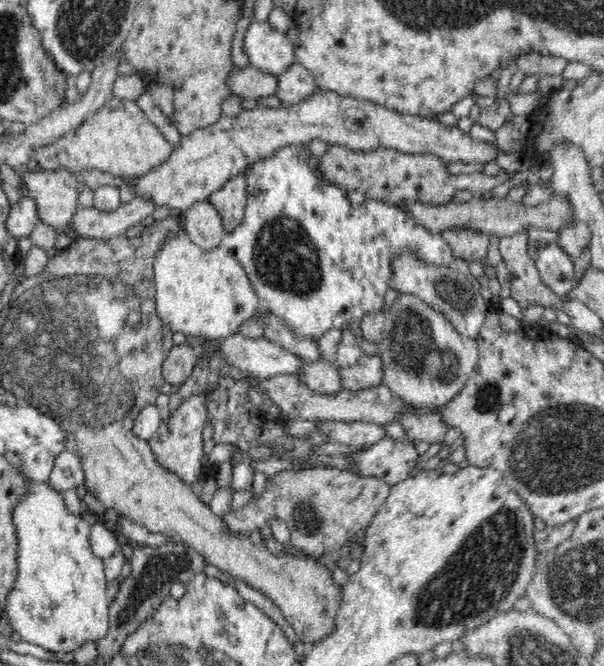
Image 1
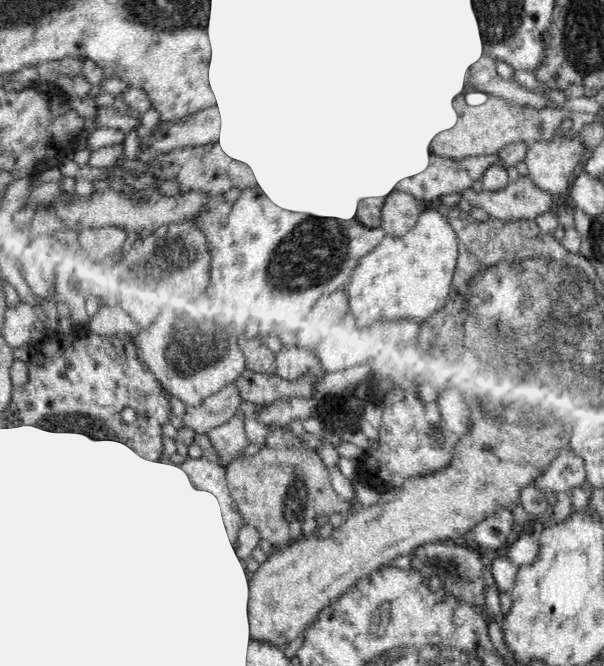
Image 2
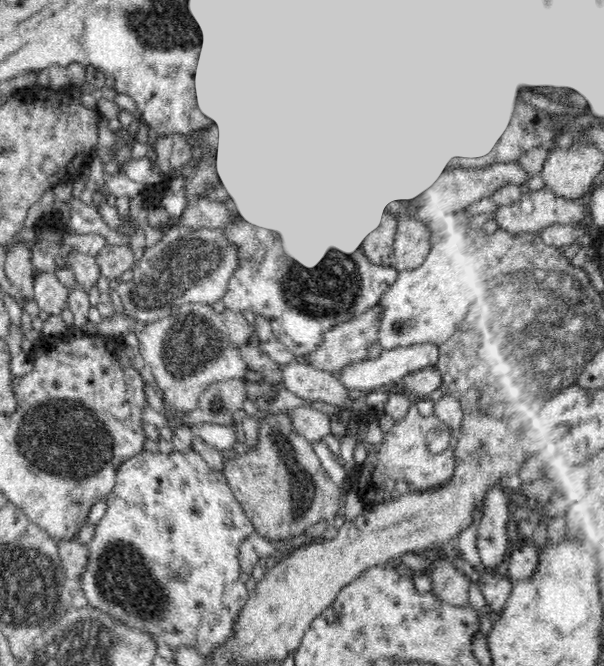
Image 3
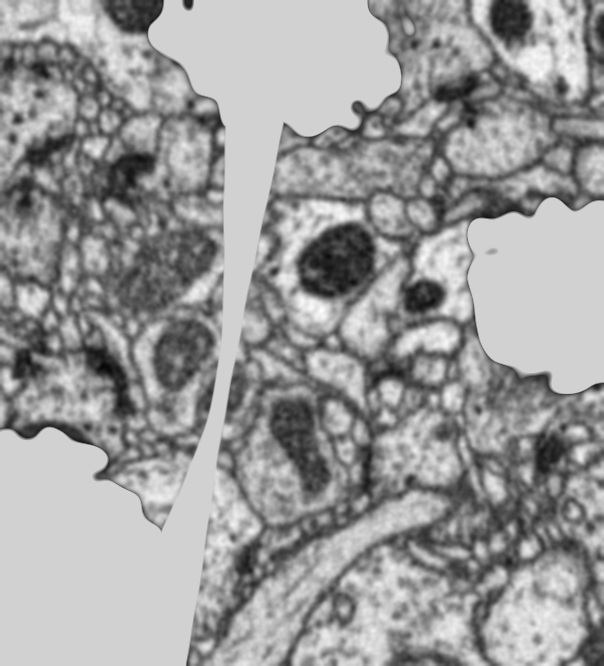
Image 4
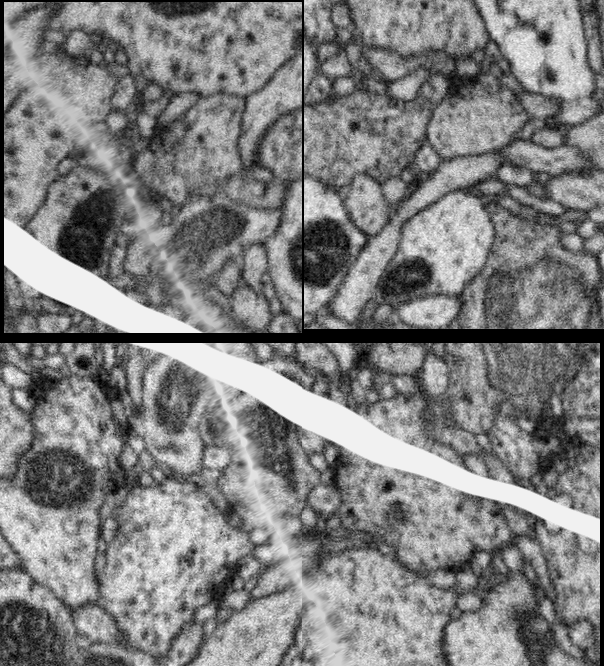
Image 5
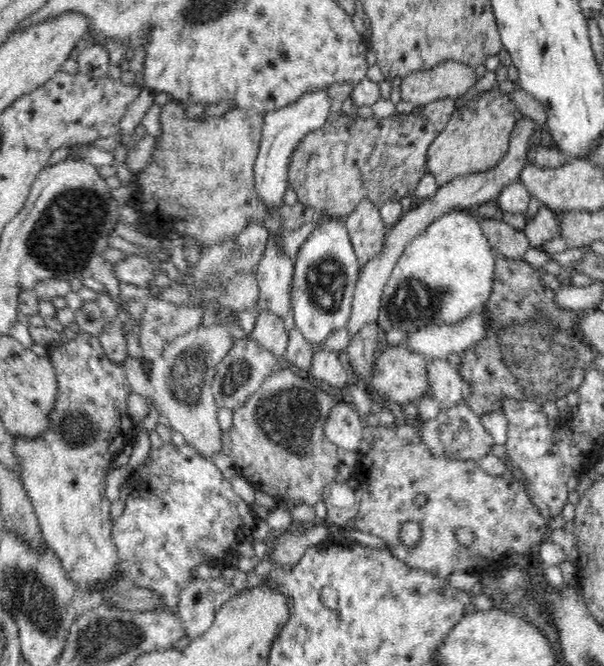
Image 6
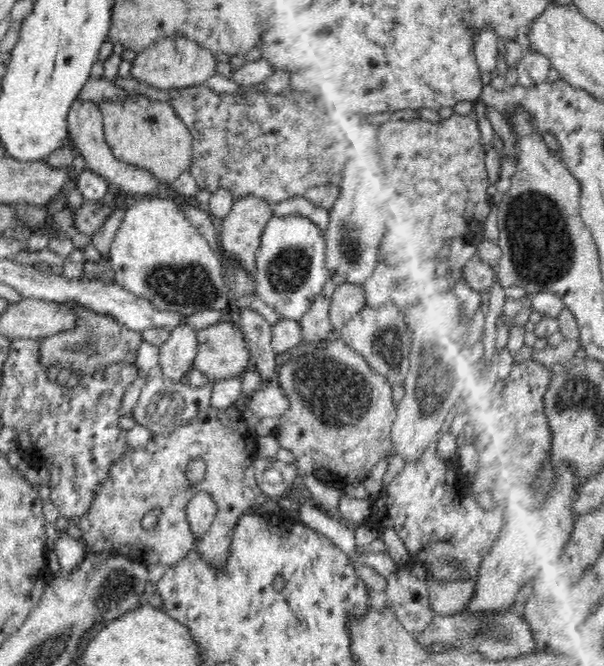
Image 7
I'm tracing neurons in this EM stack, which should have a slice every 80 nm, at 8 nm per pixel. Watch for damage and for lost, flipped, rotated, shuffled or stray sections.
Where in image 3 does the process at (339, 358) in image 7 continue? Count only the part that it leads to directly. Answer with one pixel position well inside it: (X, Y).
(284, 490)

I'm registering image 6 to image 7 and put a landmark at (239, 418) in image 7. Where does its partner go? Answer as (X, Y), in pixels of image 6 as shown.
(376, 450)

